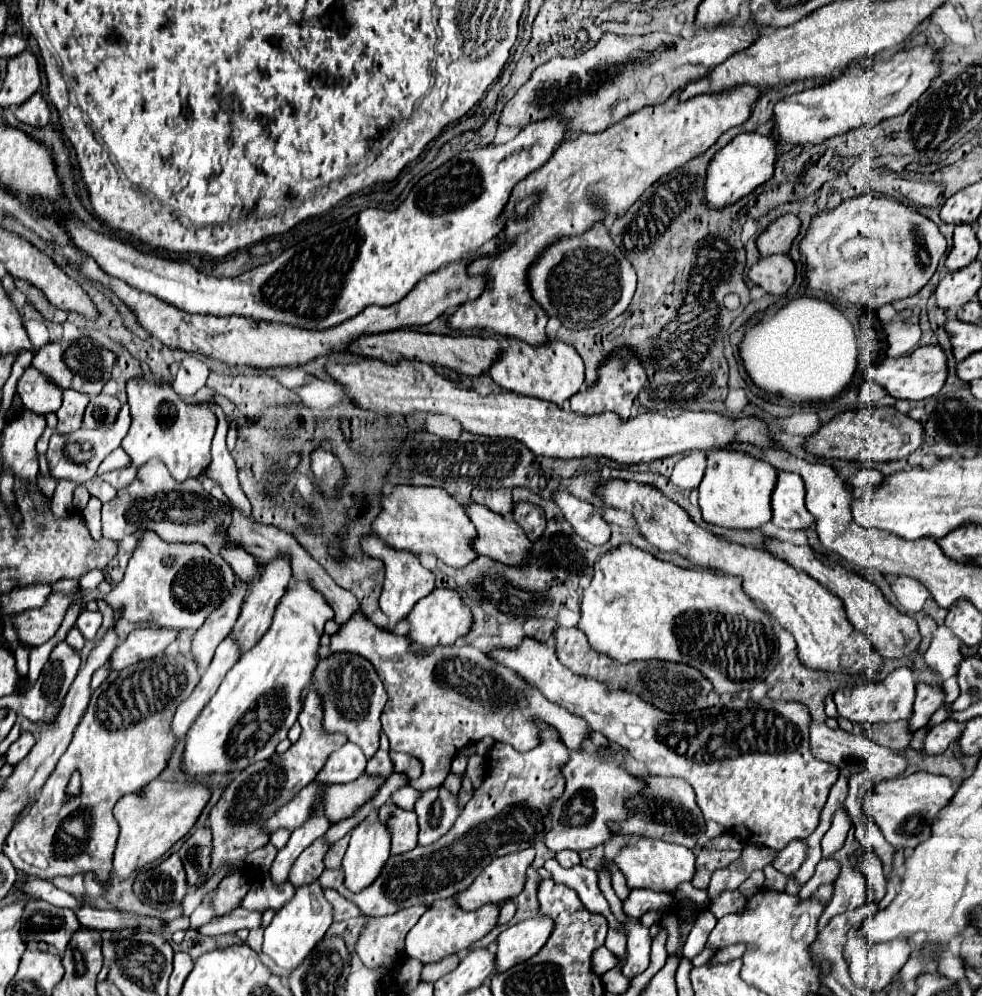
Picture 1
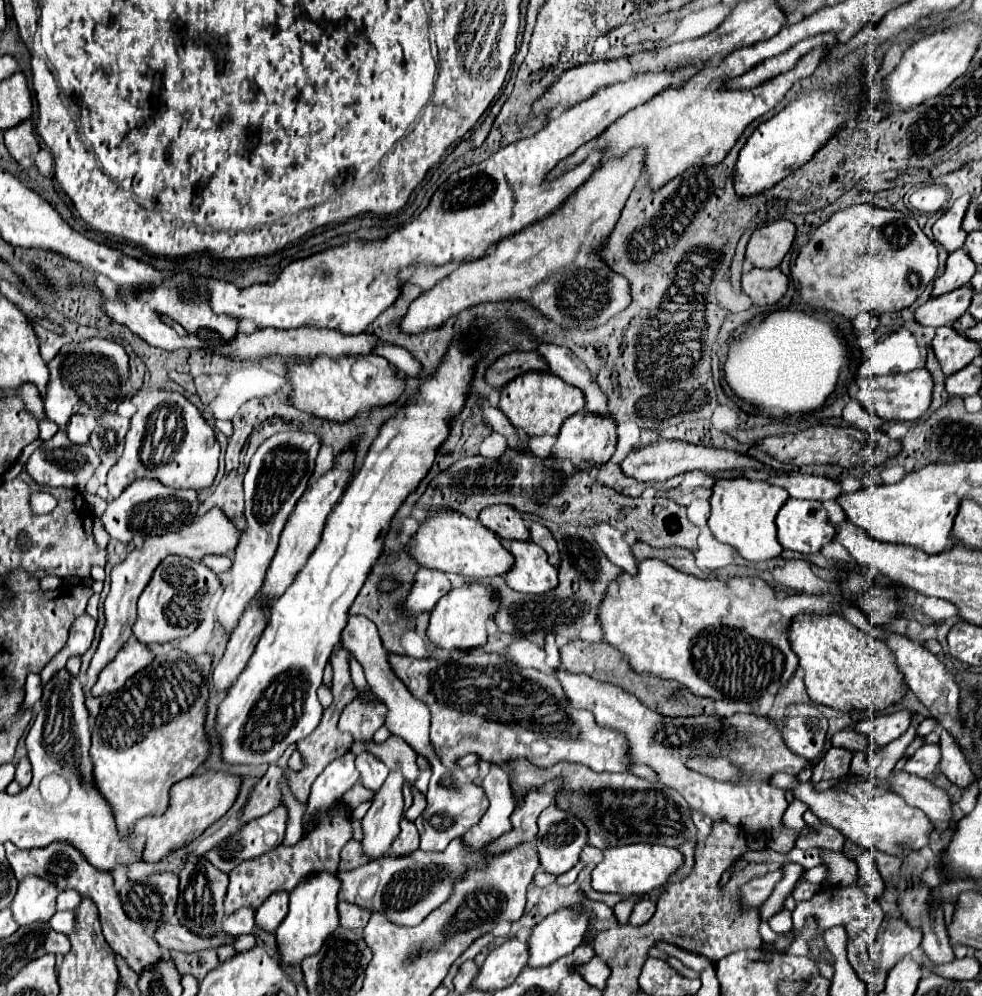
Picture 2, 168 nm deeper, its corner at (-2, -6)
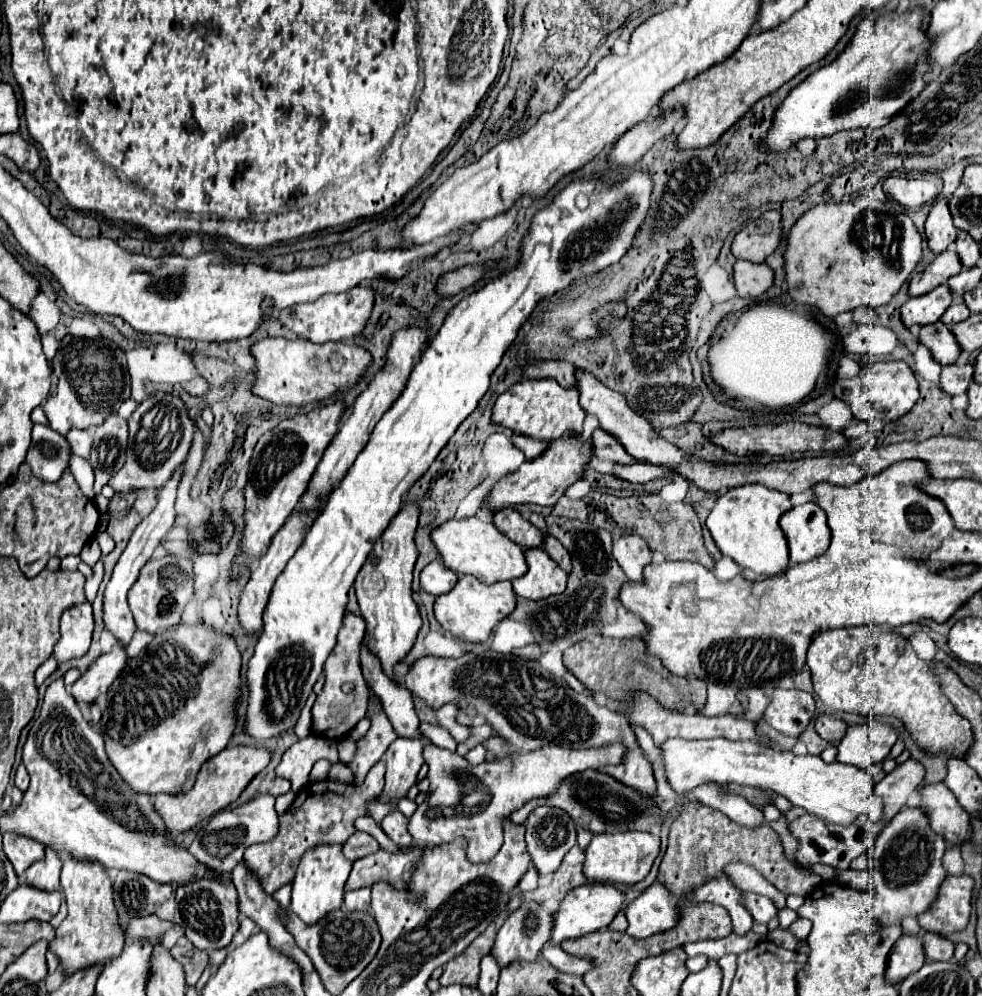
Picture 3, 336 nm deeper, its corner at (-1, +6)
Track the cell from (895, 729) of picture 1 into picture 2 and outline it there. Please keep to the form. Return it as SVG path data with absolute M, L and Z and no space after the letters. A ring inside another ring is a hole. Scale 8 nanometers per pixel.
M843 729L831 737L831 745L843 747L849 751L865 751L865 745L869 745L869 741L865 741L865 737L861 737L861 733L853 729Z

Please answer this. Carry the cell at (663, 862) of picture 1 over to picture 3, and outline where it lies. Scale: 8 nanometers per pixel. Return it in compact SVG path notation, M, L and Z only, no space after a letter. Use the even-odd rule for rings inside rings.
M626 831L626 833L602 833L594 835L588 849L586 849L586 861L584 861L584 875L588 881L596 883L638 883L642 881L654 863L654 859L660 853L660 837L644 831Z

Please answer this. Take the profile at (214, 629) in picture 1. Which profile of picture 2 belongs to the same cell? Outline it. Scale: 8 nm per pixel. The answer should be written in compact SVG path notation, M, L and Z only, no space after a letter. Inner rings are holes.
M287 431L269 437L253 455L245 473L245 519L247 525L241 533L231 565L231 579L217 603L217 617L225 631L235 629L245 605L261 591L265 573L275 555L279 535L295 509L295 503L307 489L309 477L315 469L315 459L321 449L321 439L315 433Z

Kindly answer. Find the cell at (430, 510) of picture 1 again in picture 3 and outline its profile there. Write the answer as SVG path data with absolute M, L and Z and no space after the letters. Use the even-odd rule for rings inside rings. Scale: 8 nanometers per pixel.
M478 517L468 519L450 519L430 533L430 539L442 559L442 563L458 575L474 575L484 583L516 579L526 573L524 551L512 539L504 537L490 521Z

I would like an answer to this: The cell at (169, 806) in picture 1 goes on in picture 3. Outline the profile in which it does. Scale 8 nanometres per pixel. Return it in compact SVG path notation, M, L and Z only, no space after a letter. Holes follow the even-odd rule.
M226 747L220 751L216 757L208 759L196 777L196 783L190 791L180 793L180 795L156 795L154 807L156 813L160 813L168 835L172 833L184 833L196 827L200 821L206 817L212 817L214 813L226 809L232 801L238 799L238 795L244 791L244 787L250 783L250 779L260 773L270 761L270 753L266 749L256 749L256 747Z

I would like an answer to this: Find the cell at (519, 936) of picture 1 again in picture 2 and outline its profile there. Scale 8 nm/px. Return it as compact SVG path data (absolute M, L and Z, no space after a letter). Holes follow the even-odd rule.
M571 907L559 909L533 927L529 937L529 967L549 965L583 943L591 927L591 913Z

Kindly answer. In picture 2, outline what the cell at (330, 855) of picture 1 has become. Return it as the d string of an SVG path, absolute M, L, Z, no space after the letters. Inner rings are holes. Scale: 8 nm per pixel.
M349 841L343 851L341 851L341 863L339 863L339 871L349 871L355 867L361 867L365 863L369 863L369 855L363 851L363 845L359 841Z

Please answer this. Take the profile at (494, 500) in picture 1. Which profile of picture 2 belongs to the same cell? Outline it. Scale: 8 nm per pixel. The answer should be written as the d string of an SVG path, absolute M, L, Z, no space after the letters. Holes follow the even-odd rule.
M493 505L481 511L479 521L491 529L499 539L529 541L529 529L521 515L509 505Z

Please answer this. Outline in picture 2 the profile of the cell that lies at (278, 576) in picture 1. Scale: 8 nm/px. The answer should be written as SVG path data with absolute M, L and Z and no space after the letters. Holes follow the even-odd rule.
M349 447L339 457L333 459L333 467L327 473L323 473L321 477L317 477L315 483L311 485L311 489L305 493L305 497L297 503L295 511L291 513L291 517L289 517L289 521L287 521L283 533L281 533L277 553L275 553L275 557L271 561L271 567L267 571L267 577L265 577L265 583L263 583L263 589L261 589L263 597L267 599L267 605L271 605L271 601L277 595L285 593L285 589L291 585L291 581L295 579L295 575L303 569L307 557L317 547L321 531L323 531L323 525L327 521L327 515L331 513L331 509L335 507L335 503L339 501L339 497L343 495L347 483L353 477L353 467L355 467L355 453Z

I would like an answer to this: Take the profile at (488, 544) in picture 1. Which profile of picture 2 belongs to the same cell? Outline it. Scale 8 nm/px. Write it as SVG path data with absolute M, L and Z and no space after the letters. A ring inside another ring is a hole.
M505 541L505 549L509 549L515 557L515 565L509 573L505 573L505 581L511 589L525 595L541 595L559 585L557 569L549 565L547 553L525 541Z

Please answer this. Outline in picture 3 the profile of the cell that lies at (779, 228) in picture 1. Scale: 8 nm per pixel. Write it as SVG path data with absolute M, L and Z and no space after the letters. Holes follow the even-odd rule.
M766 211L756 221L746 225L736 233L732 243L732 253L736 259L746 259L750 263L762 263L772 255L782 241L782 215L780 211Z

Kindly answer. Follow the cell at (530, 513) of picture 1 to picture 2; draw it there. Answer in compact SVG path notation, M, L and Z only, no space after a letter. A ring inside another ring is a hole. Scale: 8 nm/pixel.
M533 523L531 541L537 543L541 549L545 549L545 553L549 555L549 563L557 569L559 561L561 561L561 555L559 555L559 549L557 549L557 543L555 543L551 531L547 527L543 527L541 523Z

